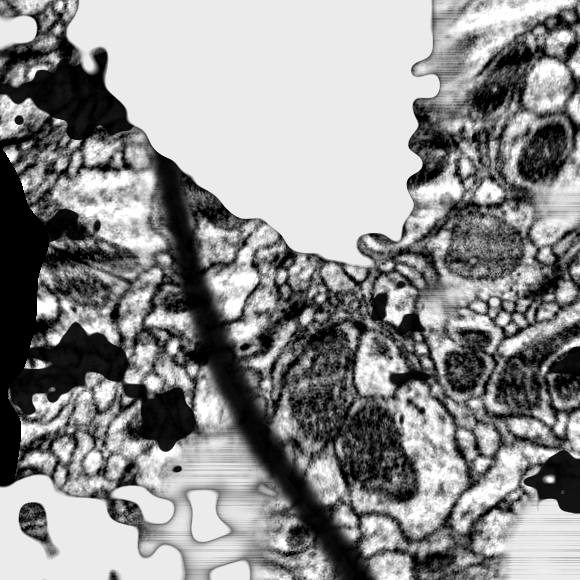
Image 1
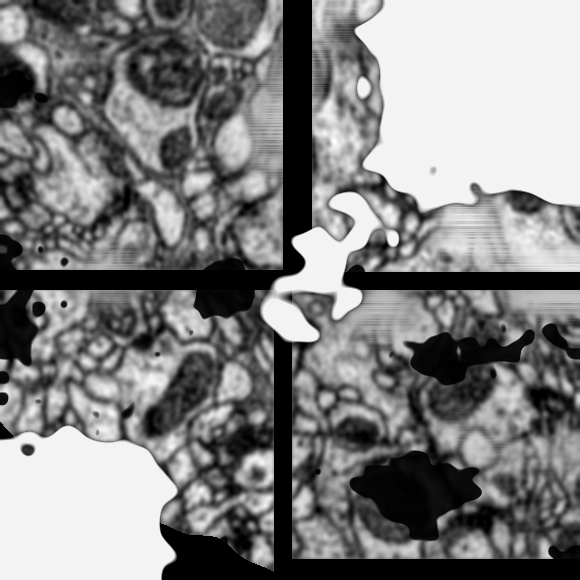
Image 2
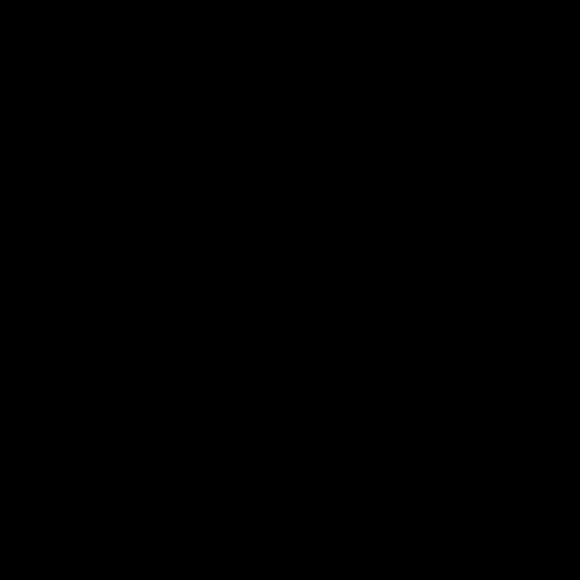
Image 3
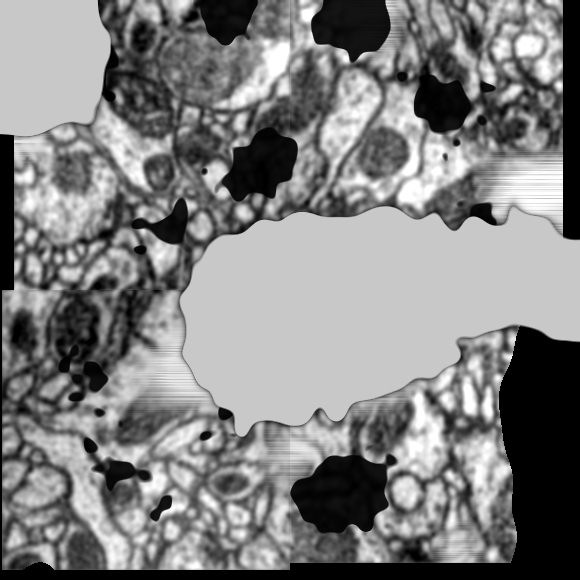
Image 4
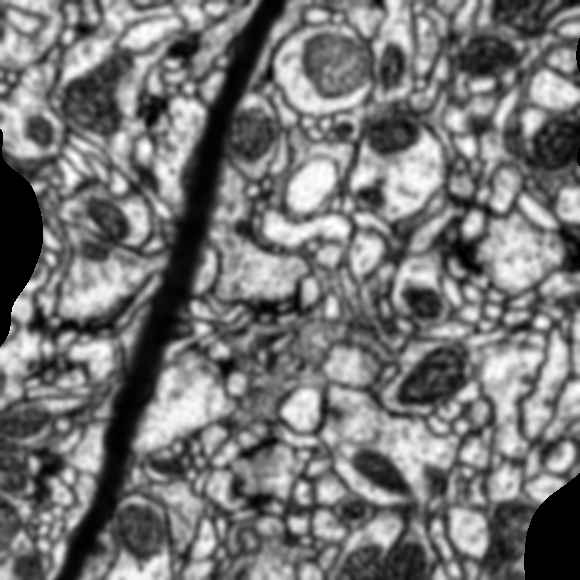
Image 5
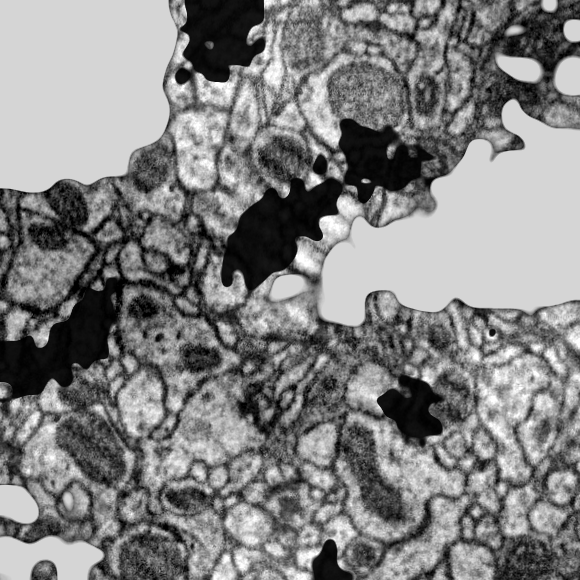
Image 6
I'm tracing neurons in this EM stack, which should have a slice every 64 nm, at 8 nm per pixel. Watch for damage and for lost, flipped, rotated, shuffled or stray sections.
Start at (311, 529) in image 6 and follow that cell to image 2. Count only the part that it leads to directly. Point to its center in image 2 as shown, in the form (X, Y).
(214, 475)

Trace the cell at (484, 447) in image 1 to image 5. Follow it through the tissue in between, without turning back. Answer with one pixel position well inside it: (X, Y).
(449, 413)

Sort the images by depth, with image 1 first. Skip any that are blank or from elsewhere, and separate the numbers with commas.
1, 4, 2, 6, 5

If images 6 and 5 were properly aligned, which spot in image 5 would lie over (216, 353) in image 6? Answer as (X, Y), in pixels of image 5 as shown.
(185, 323)

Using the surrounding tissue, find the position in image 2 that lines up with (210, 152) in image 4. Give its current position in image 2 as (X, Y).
(233, 112)

